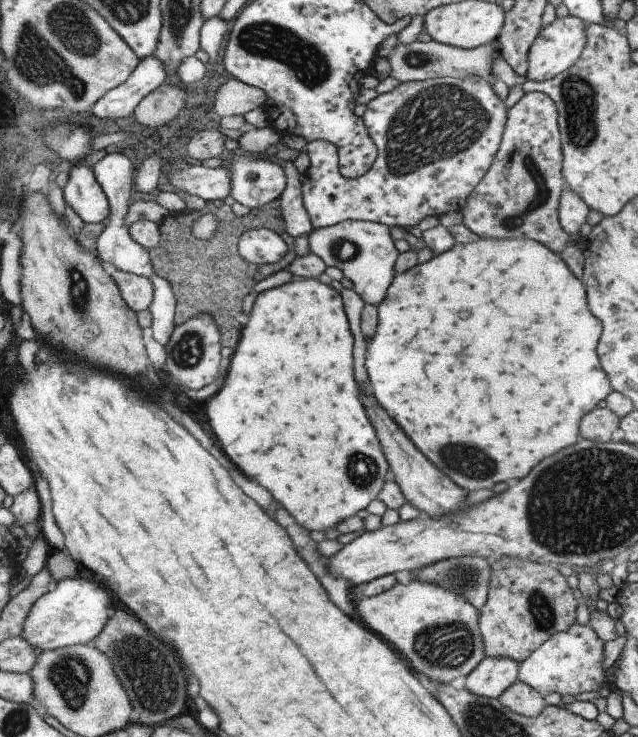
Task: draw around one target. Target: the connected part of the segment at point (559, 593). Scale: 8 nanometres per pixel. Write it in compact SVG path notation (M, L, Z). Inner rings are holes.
M507 557L492 562L491 570L487 604L480 610L487 657L511 656L522 663L553 635L577 622L581 598L557 566Z

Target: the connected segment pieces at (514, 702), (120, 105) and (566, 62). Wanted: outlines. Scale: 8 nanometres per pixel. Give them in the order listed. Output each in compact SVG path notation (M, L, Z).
M517 681L511 688L505 690L499 699L513 712L527 717L537 718L547 706L544 696L523 681Z
M151 54L140 60L135 73L125 84L121 84L107 94L92 108L98 118L121 119L135 114L137 106L154 90L164 85L172 74L165 62Z
M567 15L555 19L553 24L544 26L529 51L529 70L525 78L529 81L542 82L563 73L569 66L575 65L587 44L585 23L575 16Z

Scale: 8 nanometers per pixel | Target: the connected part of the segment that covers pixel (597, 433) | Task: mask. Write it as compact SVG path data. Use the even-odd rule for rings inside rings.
M608 407L596 408L585 414L580 421L580 433L593 442L608 442L611 432L618 428L620 419Z

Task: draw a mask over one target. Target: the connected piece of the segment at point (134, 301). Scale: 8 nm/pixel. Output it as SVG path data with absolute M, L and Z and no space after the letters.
M115 267L109 270L109 274L116 279L125 302L128 302L134 311L140 313L151 306L155 288L153 288L153 281L150 278L135 276L135 274L129 274Z

